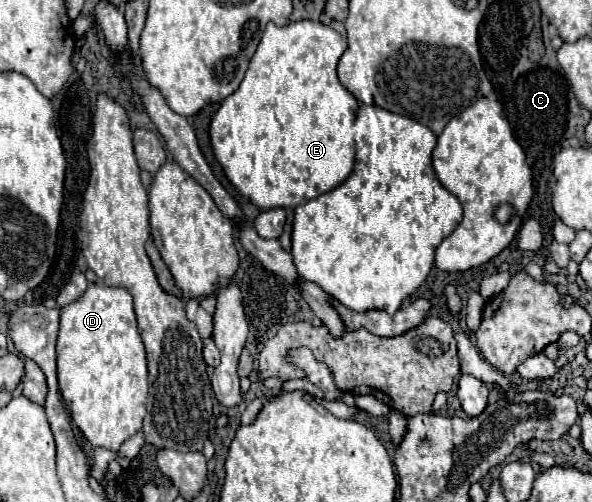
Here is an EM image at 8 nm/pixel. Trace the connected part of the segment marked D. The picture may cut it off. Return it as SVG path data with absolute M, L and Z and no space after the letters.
M93 283L87 287L79 301L61 309L61 327L57 337L57 379L61 397L69 407L73 423L81 429L93 447L119 451L121 443L141 429L149 389L147 357L141 335L137 331L133 301L127 289Z

